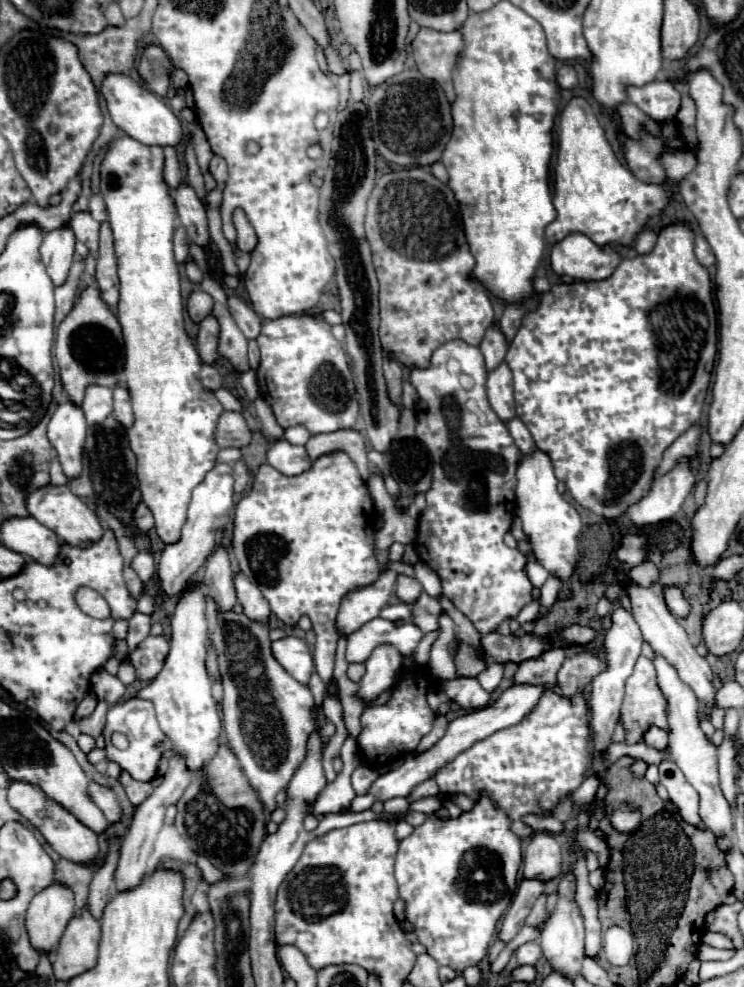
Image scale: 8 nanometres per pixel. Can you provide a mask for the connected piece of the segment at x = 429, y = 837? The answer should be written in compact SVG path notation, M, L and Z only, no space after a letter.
M481 794L475 806L469 812L461 812L457 818L429 814L411 836L401 840L395 862L399 896L405 902L405 918L413 926L417 940L427 948L427 954L441 966L479 966L487 958L497 922L509 908L517 890L521 860L521 840L511 832L509 814L495 806L487 794Z

